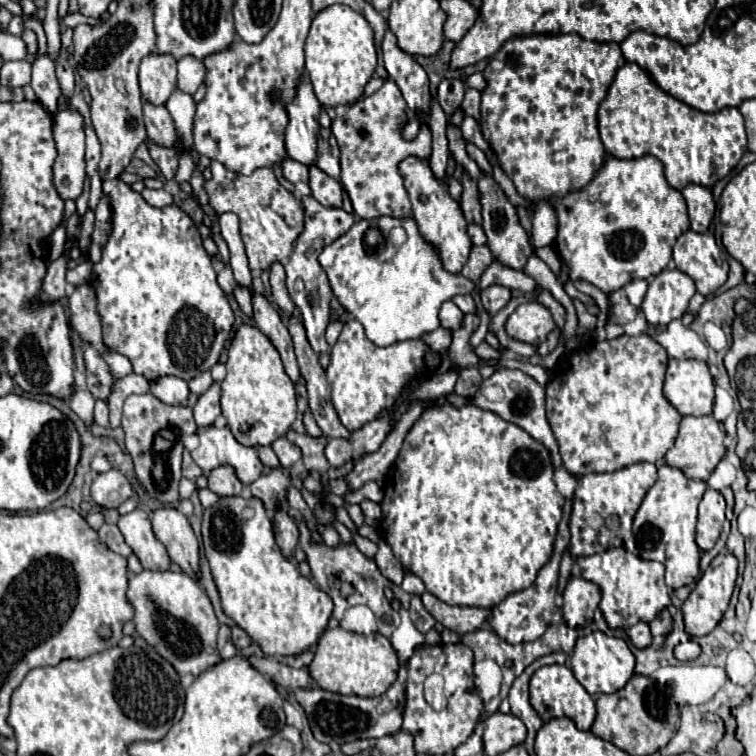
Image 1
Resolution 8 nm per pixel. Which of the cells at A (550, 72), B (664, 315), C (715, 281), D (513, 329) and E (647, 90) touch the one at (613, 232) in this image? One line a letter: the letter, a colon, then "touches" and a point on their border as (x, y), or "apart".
A: touches (585, 186)
B: touches (657, 274)
C: touches (676, 241)
D: apart
E: touches (656, 158)

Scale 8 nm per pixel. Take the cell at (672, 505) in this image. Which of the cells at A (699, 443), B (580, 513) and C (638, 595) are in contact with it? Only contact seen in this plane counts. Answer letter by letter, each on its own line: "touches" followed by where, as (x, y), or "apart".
A: touches (683, 472)
B: touches (643, 498)
C: touches (664, 575)

